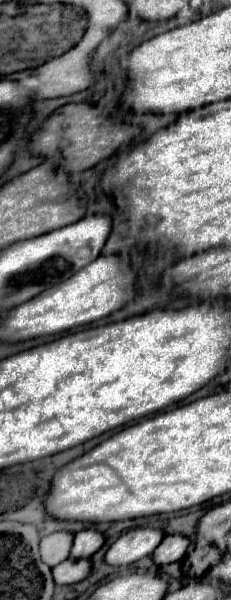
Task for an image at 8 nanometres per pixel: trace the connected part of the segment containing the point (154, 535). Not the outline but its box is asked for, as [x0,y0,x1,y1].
[105,527,165,565]

